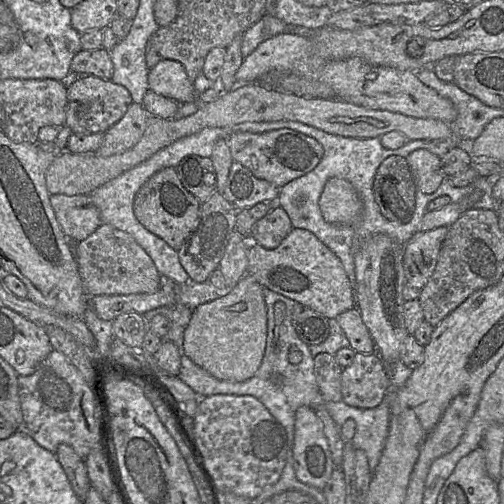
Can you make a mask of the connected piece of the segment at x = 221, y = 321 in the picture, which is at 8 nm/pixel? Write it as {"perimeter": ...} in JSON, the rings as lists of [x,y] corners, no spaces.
{"perimeter":[[[246,274],[225,296],[196,307],[184,331],[183,355],[219,380],[250,379],[258,370],[266,347],[267,307],[263,288]]]}

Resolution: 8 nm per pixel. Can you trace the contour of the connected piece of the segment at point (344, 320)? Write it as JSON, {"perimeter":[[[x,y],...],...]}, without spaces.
{"perimeter":[[[357,307],[339,314],[336,320],[344,331],[353,350],[361,353],[376,352],[372,336],[364,324]]]}

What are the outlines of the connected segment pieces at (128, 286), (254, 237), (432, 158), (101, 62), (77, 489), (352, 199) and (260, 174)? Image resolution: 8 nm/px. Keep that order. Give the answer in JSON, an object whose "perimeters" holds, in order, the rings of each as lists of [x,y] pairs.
{"perimeters":[[[[101,223],[86,239],[76,244],[74,255],[86,296],[153,293],[163,282],[153,261],[128,233]]],[[[278,206],[254,224],[249,240],[265,249],[274,249],[281,244],[292,229],[288,214]]],[[[419,148],[411,152],[406,157],[406,161],[418,190],[425,194],[431,194],[439,188],[445,174],[441,170],[438,155],[427,149]]],[[[103,48],[80,50],[73,57],[70,69],[76,74],[90,74],[102,80],[111,80],[114,73],[110,52]]],[[[60,444],[54,454],[64,470],[73,491],[81,501],[84,501],[91,489],[84,459],[78,456],[68,444]]],[[[332,177],[325,183],[319,208],[326,222],[349,225],[360,217],[363,204],[349,181]]],[[[287,128],[264,133],[234,132],[227,141],[233,161],[242,164],[255,177],[266,180],[277,188],[312,171],[324,154],[324,149],[317,140]]]]}

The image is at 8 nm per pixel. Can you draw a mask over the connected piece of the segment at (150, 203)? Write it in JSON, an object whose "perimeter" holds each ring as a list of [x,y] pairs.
{"perimeter":[[[174,167],[155,173],[137,192],[133,211],[137,220],[152,234],[164,240],[176,251],[197,228],[200,215],[199,200],[182,185]]]}

